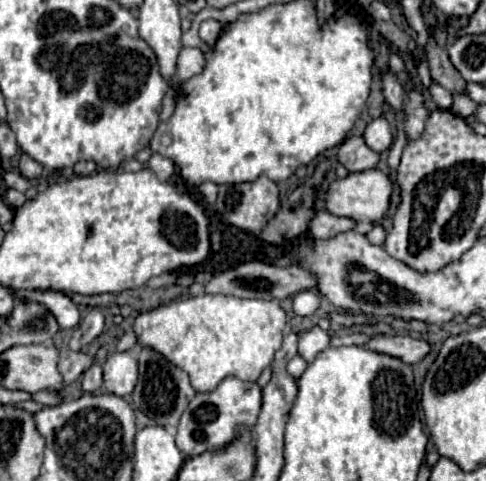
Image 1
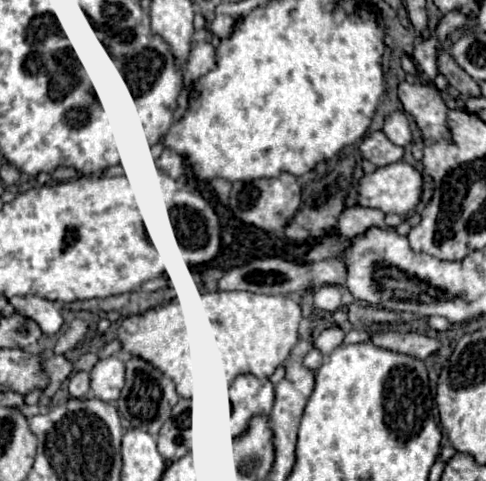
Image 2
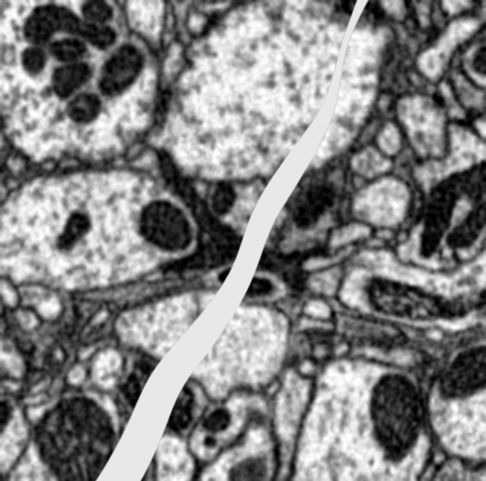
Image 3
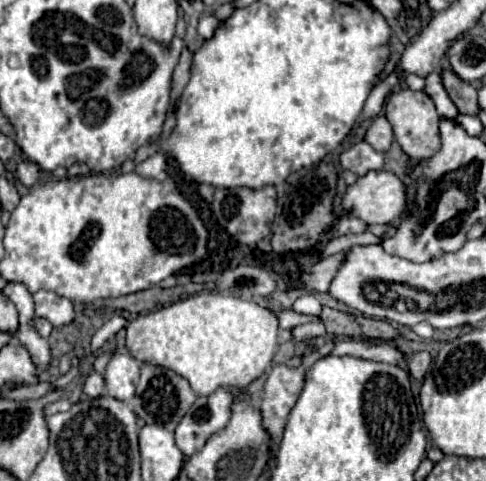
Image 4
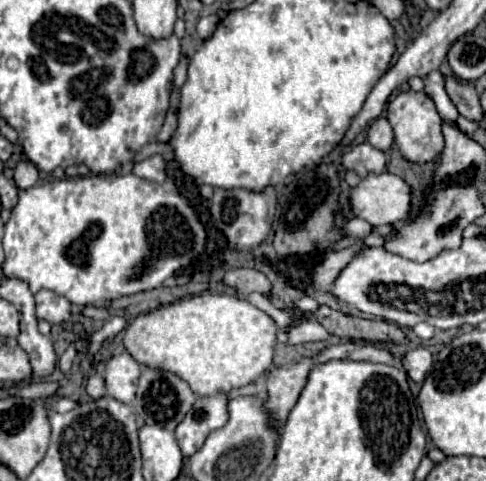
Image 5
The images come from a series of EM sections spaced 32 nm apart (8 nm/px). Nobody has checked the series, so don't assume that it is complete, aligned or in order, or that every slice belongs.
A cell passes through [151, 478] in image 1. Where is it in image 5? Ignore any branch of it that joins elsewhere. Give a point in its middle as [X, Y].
[162, 459]

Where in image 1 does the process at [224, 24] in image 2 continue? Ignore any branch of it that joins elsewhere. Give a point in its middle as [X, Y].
[210, 30]

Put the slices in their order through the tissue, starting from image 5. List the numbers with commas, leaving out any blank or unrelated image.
5, 4, 3, 2, 1

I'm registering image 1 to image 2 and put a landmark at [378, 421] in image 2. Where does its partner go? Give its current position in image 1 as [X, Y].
[364, 425]

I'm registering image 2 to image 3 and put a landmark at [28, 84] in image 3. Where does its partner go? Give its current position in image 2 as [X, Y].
[23, 92]

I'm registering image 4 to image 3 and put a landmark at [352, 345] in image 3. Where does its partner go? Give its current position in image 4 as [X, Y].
[342, 340]

